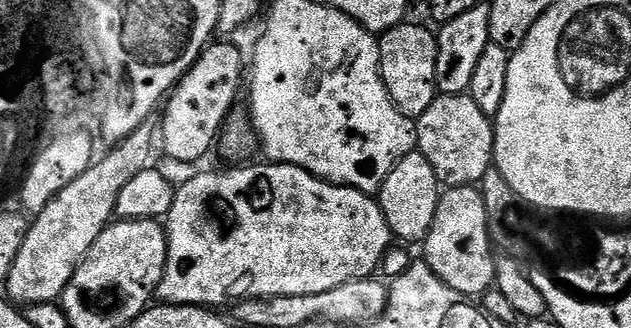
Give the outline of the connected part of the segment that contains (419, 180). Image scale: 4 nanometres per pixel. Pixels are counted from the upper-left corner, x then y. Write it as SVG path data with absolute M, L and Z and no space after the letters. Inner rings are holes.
M415 150L403 157L393 167L391 174L387 174L379 193L383 218L387 218L390 233L409 246L424 242L435 222L435 210L439 206L442 191L443 185L437 181L435 170L431 170L431 162L427 162L421 152Z

